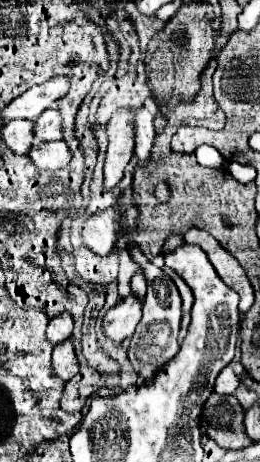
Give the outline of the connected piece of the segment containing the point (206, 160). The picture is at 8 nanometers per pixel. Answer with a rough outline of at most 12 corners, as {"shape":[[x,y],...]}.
{"shape":[[200,145],[194,152],[202,166],[219,169],[225,162],[210,145]]}

